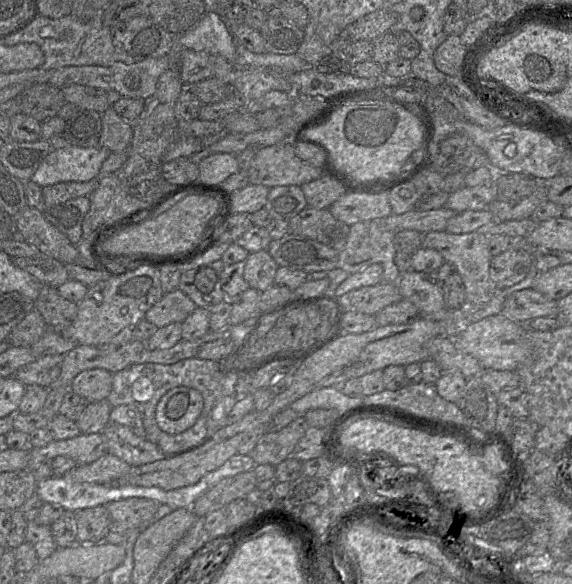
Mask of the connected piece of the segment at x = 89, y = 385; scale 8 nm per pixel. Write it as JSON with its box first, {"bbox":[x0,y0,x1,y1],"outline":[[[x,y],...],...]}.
{"bbox":[70,368,112,403],"outline":[[[100,368],[84,370],[73,379],[70,390],[88,403],[106,400],[112,389],[112,376],[112,373]]]}

